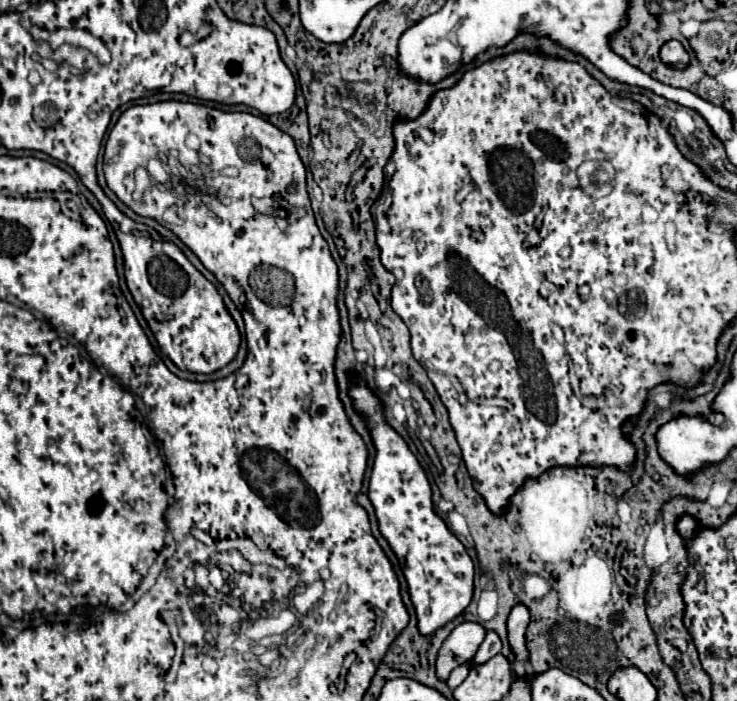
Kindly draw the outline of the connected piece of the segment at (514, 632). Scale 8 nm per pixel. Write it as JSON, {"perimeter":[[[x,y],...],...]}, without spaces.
{"perimeter":[[[522,604],[515,605],[507,620],[508,642],[510,650],[514,654],[514,674],[518,678],[526,676],[526,664],[528,664],[528,648],[526,648],[526,628],[530,624],[529,610]]]}

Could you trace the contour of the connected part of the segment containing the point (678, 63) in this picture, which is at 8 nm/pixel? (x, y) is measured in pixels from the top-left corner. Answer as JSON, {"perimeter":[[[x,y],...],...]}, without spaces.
{"perimeter":[[[678,40],[664,42],[662,50],[660,50],[660,56],[672,68],[686,68],[690,64],[690,54],[686,52],[686,48]]]}

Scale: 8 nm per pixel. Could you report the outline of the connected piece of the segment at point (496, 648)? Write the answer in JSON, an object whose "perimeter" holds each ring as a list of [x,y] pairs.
{"perimeter":[[[486,632],[486,638],[484,638],[484,642],[482,642],[482,646],[480,646],[478,654],[474,656],[474,662],[482,664],[482,662],[490,660],[492,656],[496,656],[496,654],[500,652],[500,648],[502,648],[500,638],[498,638],[494,632]]]}

